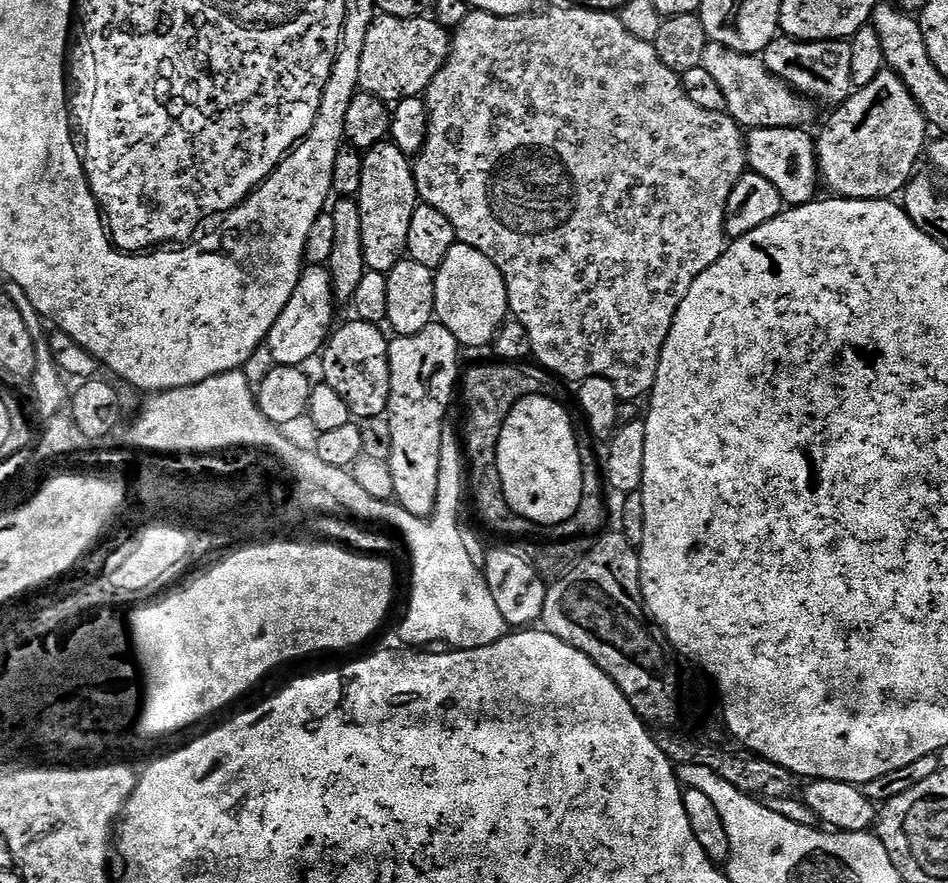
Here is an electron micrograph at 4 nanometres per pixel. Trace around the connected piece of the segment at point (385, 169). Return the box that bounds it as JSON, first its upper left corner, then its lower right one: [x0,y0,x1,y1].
[358,142,418,273]

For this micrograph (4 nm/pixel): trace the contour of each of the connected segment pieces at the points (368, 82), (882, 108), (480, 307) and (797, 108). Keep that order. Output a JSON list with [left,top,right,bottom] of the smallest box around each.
[[359,13,451,104],[816,68,930,200],[434,242,510,349],[700,42,817,130]]

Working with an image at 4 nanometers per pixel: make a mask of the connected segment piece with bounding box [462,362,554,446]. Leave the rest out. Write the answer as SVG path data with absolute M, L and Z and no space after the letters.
M491 362L492 364L480 364L477 366L477 368L472 368L463 373L462 376L462 392L464 388L464 412L468 417L464 420L464 428L462 424L462 436L463 437L472 437L473 440L477 440L479 444L486 445L487 443L495 443L498 442L498 438L502 434L502 425L500 425L500 420L506 420L508 415L510 414L510 410L514 410L514 406L516 403L519 402L520 399L523 398L523 396L539 396L541 394L547 393L549 391L548 387L551 386L552 383L554 383L553 377L549 375L549 373L545 372L543 368L539 366L533 366L533 368L524 368L528 366L521 366L519 363L516 362Z

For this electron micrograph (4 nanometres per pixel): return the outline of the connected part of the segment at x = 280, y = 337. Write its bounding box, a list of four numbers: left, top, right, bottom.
[266,265,336,367]

